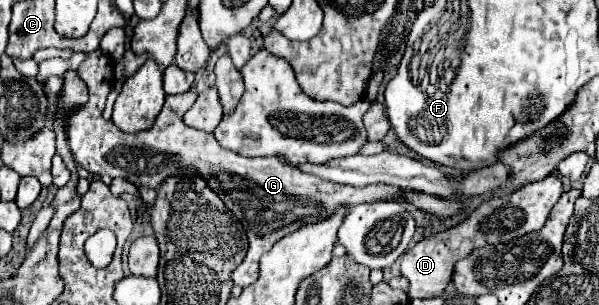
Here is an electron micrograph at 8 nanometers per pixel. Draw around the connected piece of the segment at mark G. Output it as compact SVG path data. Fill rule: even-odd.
M98 49L92 55L88 55L84 63L80 65L80 77L88 85L90 101L78 111L74 111L68 119L68 145L72 149L76 163L88 169L92 175L100 177L106 173L110 177L126 179L138 187L152 187L152 189L158 189L160 183L168 175L172 175L172 171L186 169L186 167L200 171L200 175L208 179L208 185L220 195L224 205L240 219L250 241L246 259L232 271L234 285L240 285L240 287L252 285L260 277L260 269L258 269L260 257L276 241L300 229L302 225L326 219L340 205L346 205L350 209L356 203L390 199L396 193L404 193L412 205L440 217L452 217L462 211L460 201L444 201L434 195L402 191L390 185L352 187L352 185L330 183L320 177L302 173L298 169L290 169L282 165L276 157L244 157L234 151L228 151L220 147L220 143L216 141L212 133L196 131L182 123L182 109L190 109L192 103L196 101L194 89L182 95L168 95L164 109L156 117L156 123L152 129L136 133L136 135L122 133L120 129L114 127L112 121L104 121L102 117L106 97L114 83L114 61L102 49Z

